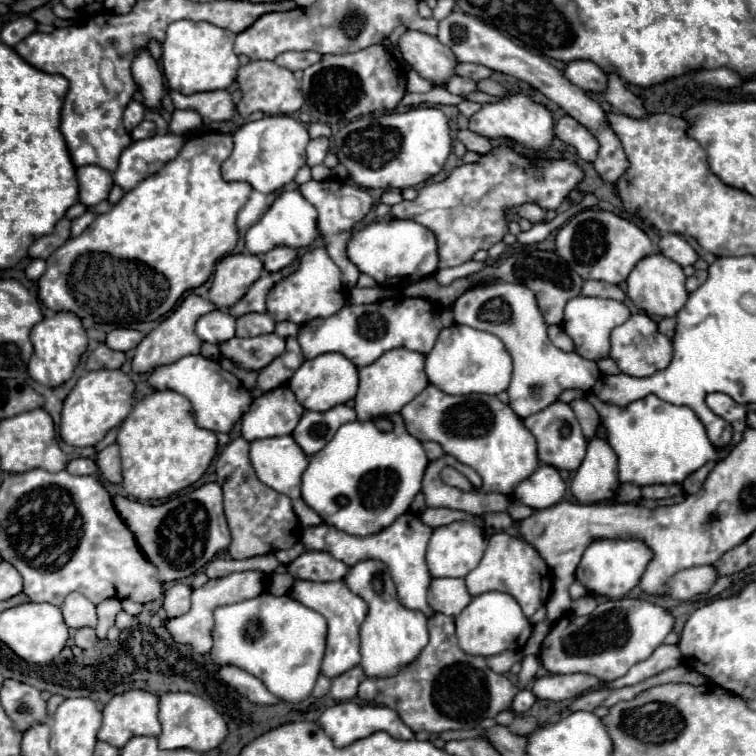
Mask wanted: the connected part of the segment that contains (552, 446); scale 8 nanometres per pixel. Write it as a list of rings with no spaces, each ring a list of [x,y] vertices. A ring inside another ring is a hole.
[[[554,402],[546,410],[540,410],[538,414],[532,414],[530,418],[524,418],[524,424],[534,434],[536,442],[538,442],[540,462],[556,466],[558,470],[568,470],[568,472],[576,470],[582,464],[582,460],[586,456],[586,438],[582,434],[582,428],[580,428],[578,418],[572,412],[570,404]]]

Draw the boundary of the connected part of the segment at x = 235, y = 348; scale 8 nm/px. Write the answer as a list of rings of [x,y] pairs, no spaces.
[[[274,332],[254,338],[230,338],[220,344],[220,352],[242,368],[262,370],[284,352],[284,338]]]

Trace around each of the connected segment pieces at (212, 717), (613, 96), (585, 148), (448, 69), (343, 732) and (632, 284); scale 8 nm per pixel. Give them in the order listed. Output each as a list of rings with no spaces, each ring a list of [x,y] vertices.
[[[166,692],[160,696],[160,712],[158,720],[162,724],[162,734],[158,736],[158,744],[162,748],[190,748],[194,752],[208,752],[216,748],[224,736],[228,734],[228,726],[222,716],[210,706],[206,700],[186,692]]]
[[[608,74],[608,86],[602,92],[604,100],[608,104],[612,104],[618,112],[628,114],[632,118],[646,118],[646,110],[642,106],[642,100],[636,98],[626,86],[624,82],[616,76],[616,74]]]
[[[562,116],[554,124],[554,134],[562,142],[572,144],[578,150],[578,156],[582,160],[586,160],[586,162],[594,162],[596,160],[596,152],[598,152],[596,138],[580,122],[576,122],[572,116]]]
[[[406,30],[400,40],[398,48],[402,58],[422,76],[430,78],[436,86],[442,86],[450,76],[454,76],[456,58],[448,46],[442,46],[436,36]]]
[[[340,702],[328,710],[322,712],[322,716],[318,718],[318,724],[322,726],[322,730],[332,738],[334,746],[344,748],[360,738],[366,738],[374,732],[388,732],[392,738],[396,740],[412,740],[414,732],[398,718],[398,712],[388,708],[388,706],[378,706],[378,704],[358,704],[358,702]]]
[[[650,254],[642,258],[642,262],[634,266],[634,270],[626,280],[630,300],[648,316],[664,316],[664,318],[674,316],[684,306],[688,298],[684,282],[686,282],[686,276],[682,268],[676,262],[670,262],[670,258],[666,258],[664,254]]]

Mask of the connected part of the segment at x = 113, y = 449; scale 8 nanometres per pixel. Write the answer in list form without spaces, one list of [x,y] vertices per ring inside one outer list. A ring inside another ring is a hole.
[[[106,446],[102,452],[96,456],[98,470],[102,478],[110,484],[120,484],[122,482],[122,470],[120,470],[120,456],[118,456],[118,446]]]

